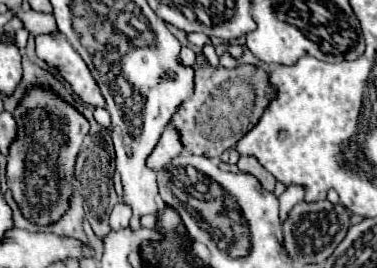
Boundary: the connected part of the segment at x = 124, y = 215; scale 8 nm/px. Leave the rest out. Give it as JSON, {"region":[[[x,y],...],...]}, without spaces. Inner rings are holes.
{"region":[[[119,202],[119,204],[113,208],[111,218],[109,218],[111,228],[113,228],[113,230],[119,230],[119,228],[127,226],[129,220],[131,220],[131,206],[125,204],[125,202]]]}

